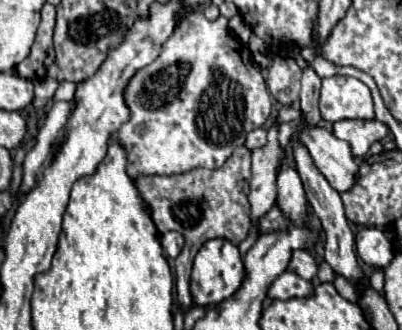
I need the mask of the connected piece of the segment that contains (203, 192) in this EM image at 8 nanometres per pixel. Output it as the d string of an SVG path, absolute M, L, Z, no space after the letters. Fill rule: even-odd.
M237 147L233 155L217 171L205 173L205 169L193 169L185 175L149 175L135 181L141 199L151 209L151 219L159 233L177 231L185 237L185 247L175 259L175 285L177 299L183 307L191 307L189 293L189 275L191 263L203 243L211 239L227 239L233 245L239 245L251 227L249 219L249 181L251 181L251 151L247 147ZM209 175L209 177L207 177Z

